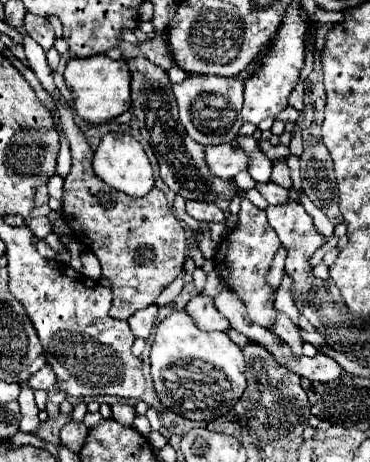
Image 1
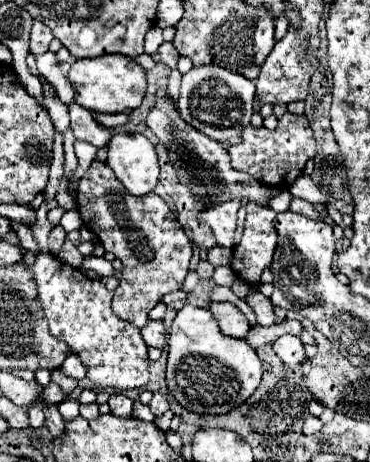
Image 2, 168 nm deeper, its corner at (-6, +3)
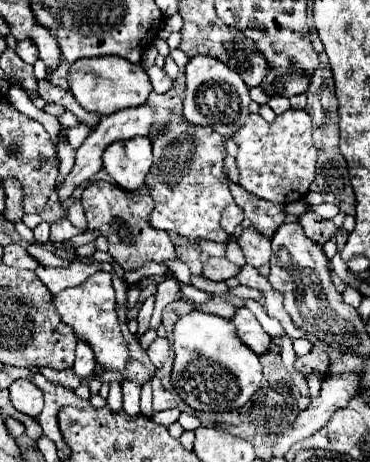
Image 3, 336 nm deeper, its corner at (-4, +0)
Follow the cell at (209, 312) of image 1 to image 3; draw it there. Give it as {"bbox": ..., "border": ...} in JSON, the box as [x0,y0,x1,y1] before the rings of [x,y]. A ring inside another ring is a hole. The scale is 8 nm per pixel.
{"bbox":[233,308,271,356],"border":[[[247,308],[237,310],[237,314],[233,316],[233,324],[237,328],[237,336],[241,338],[241,342],[247,344],[257,356],[269,352],[271,336],[261,328],[257,318]]]}

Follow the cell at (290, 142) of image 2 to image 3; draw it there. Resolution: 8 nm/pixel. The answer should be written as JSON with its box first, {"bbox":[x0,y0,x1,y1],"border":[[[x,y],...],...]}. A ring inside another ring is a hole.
{"bbox":[233,110,317,204],"border":[[[287,110],[273,122],[265,122],[259,114],[249,114],[245,126],[233,136],[239,146],[237,166],[241,170],[239,184],[259,200],[275,204],[291,204],[303,200],[315,180],[317,152],[311,136],[311,116],[305,110]]]}

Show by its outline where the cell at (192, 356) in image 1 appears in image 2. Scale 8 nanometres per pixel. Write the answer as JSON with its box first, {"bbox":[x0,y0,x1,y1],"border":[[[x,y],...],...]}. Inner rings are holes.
{"bbox":[167,305,261,415],"border":[[[185,305],[169,329],[167,387],[169,393],[193,413],[221,415],[239,407],[261,381],[261,361],[243,341],[219,331],[217,321],[207,309]]]}

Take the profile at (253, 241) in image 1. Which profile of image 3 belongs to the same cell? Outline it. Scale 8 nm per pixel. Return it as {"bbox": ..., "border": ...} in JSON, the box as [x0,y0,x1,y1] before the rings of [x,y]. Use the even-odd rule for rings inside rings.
{"bbox":[239,228,271,268],"border":[[[253,228],[243,230],[243,234],[239,238],[239,246],[241,246],[243,254],[245,254],[247,264],[259,268],[261,264],[269,262],[271,242],[269,242],[269,238],[265,238],[263,234],[259,234],[257,230],[253,230]]]}

